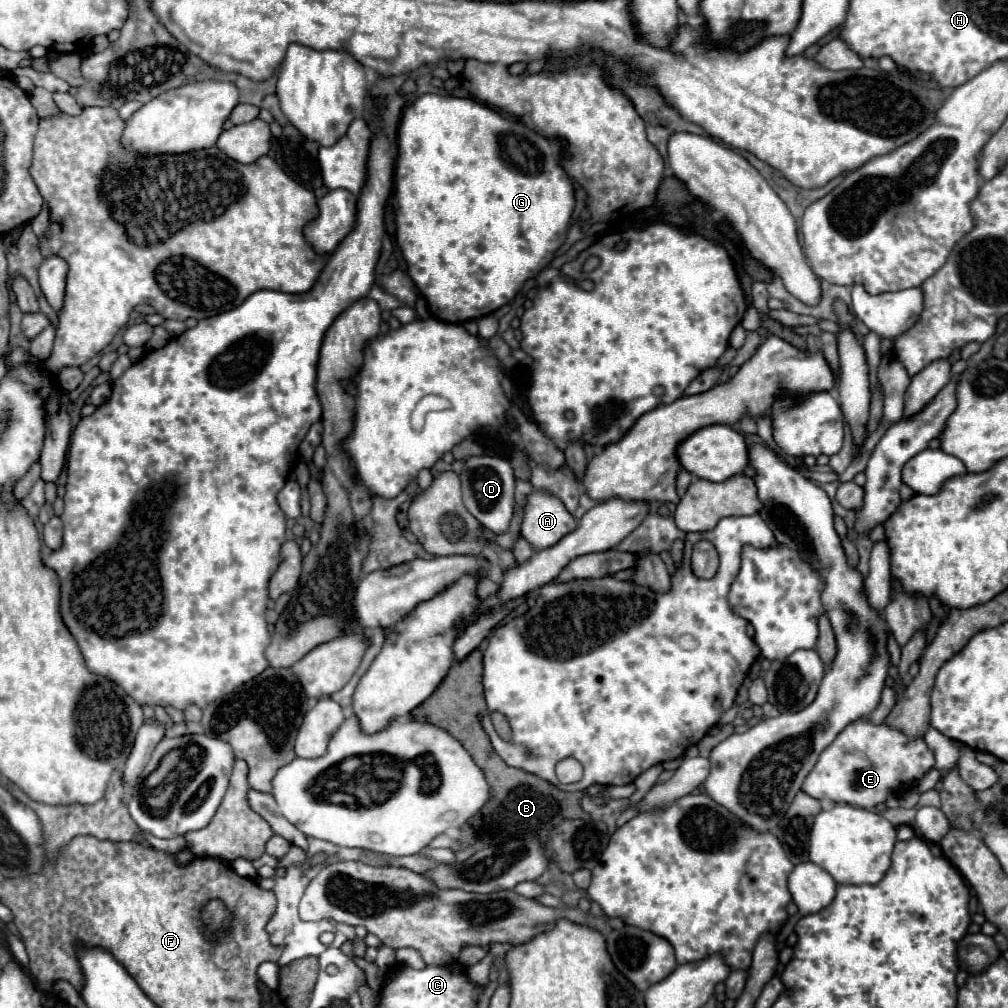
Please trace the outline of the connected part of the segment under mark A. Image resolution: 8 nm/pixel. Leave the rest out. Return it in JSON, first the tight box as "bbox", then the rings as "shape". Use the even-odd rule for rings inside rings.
{"bbox":[522,489,574,549],"shape":[[[536,489],[526,497],[522,535],[534,549],[552,547],[574,529],[574,517],[556,495]]]}

